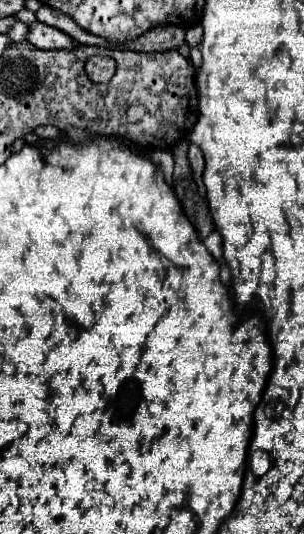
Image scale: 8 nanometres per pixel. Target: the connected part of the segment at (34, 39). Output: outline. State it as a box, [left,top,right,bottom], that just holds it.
[27,21,73,49]

